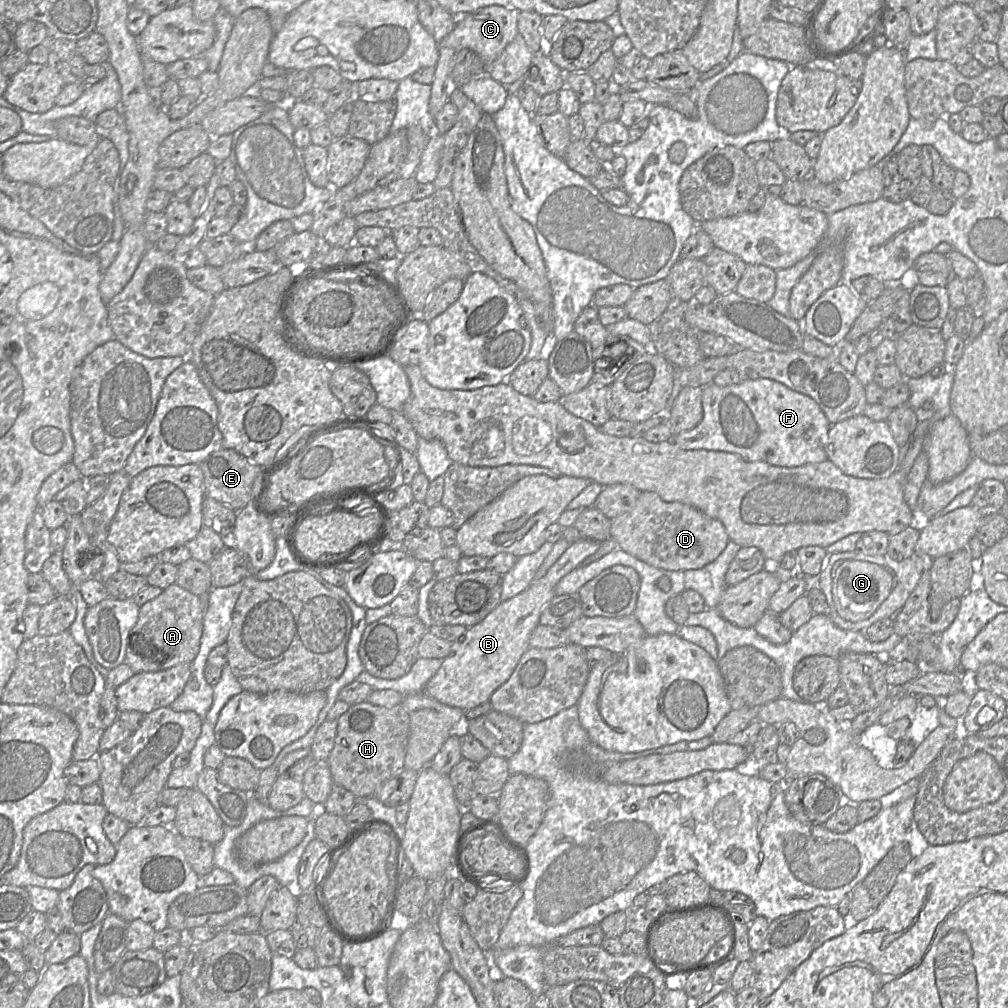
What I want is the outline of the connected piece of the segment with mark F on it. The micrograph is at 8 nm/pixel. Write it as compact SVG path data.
M767 378L744 380L729 386L718 386L712 382L703 387L702 408L701 421L691 430L672 436L669 440L671 443L683 450L724 451L750 462L764 462L780 467L796 467L828 459L826 440L831 423L811 397L780 382Z

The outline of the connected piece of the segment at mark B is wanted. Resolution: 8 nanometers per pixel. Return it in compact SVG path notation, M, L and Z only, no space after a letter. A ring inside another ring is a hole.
M583 538L569 545L546 574L536 578L514 597L501 601L480 623L468 628L465 635L451 643L451 651L435 675L427 682L424 693L438 702L459 708L473 709L488 702L491 695L512 675L529 646L529 638L539 624L543 608L554 598L557 583L581 562L593 555L599 542Z

